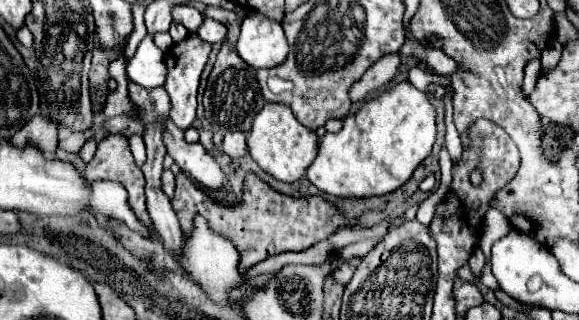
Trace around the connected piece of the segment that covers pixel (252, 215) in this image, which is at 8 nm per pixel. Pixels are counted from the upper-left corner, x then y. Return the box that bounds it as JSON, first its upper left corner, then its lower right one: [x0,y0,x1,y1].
[172,172,348,268]

